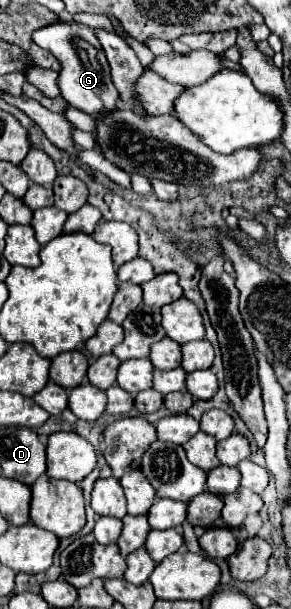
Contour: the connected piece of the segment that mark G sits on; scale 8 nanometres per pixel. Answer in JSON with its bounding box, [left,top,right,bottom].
[32,20,120,116]

